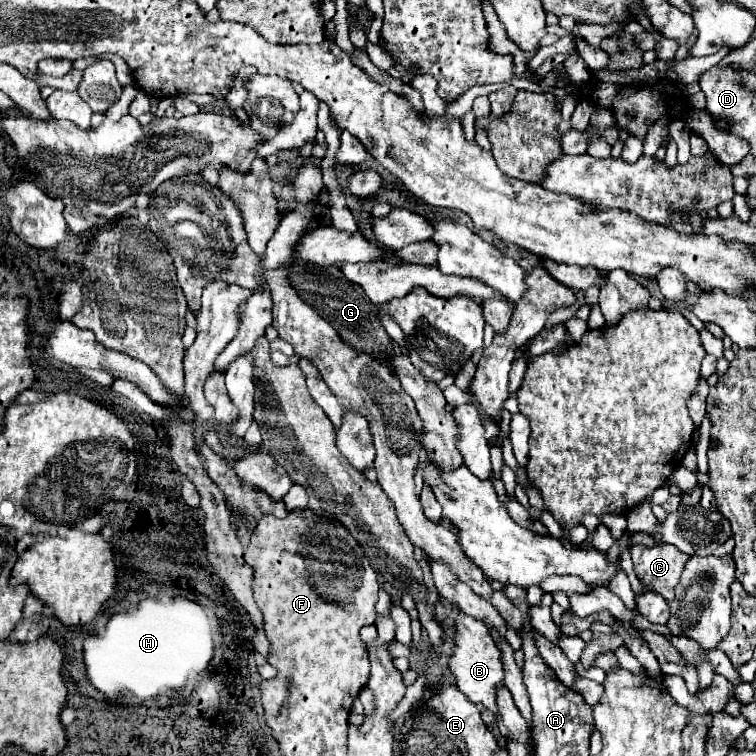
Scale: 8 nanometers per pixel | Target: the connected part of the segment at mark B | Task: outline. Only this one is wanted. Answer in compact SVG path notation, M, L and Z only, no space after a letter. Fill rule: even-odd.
M459 613L457 617L457 637L455 637L455 649L453 657L449 661L449 669L457 679L457 687L461 693L469 697L469 701L483 705L493 715L497 715L497 687L505 685L505 667L501 651L497 649L497 643L489 635L489 629L483 621L473 619L465 613Z

